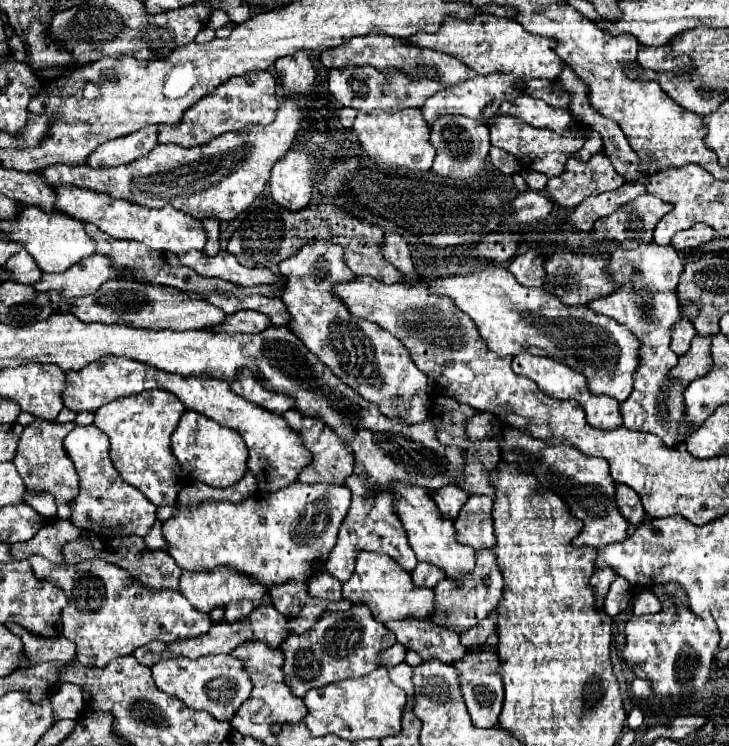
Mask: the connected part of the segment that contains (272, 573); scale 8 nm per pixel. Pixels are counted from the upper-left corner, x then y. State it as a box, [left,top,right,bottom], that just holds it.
[164,483,352,589]

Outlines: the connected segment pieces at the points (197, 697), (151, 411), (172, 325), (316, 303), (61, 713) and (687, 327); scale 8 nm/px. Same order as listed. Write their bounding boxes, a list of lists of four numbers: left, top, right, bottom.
[[152,655,252,721],[94,389,186,505],[70,281,226,329],[280,241,430,423],[52,685,82,719],[672,305,698,355]]

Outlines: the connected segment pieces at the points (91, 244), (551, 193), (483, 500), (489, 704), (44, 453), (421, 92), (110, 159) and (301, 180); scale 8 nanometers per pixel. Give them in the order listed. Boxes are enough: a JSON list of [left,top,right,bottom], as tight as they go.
[[2,203,96,273],[544,153,624,211],[454,495,496,549],[454,651,504,727],[14,419,80,519],[328,67,442,113],[86,125,158,167],[268,147,316,211]]

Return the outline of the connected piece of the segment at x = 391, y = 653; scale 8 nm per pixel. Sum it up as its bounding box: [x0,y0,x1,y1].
[378,645,406,669]

